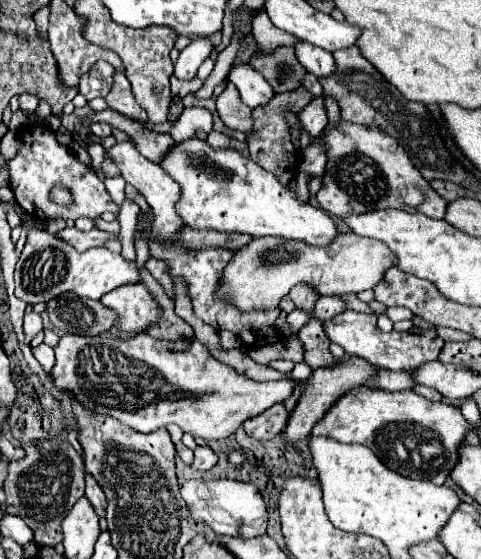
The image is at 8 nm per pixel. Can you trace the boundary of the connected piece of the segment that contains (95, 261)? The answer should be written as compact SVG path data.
M30 230L26 246L16 264L16 298L26 304L50 302L66 292L100 300L102 294L122 284L138 282L138 268L134 262L126 262L120 254L112 254L108 248L90 248L84 254L76 252L68 242L48 234L46 230Z

